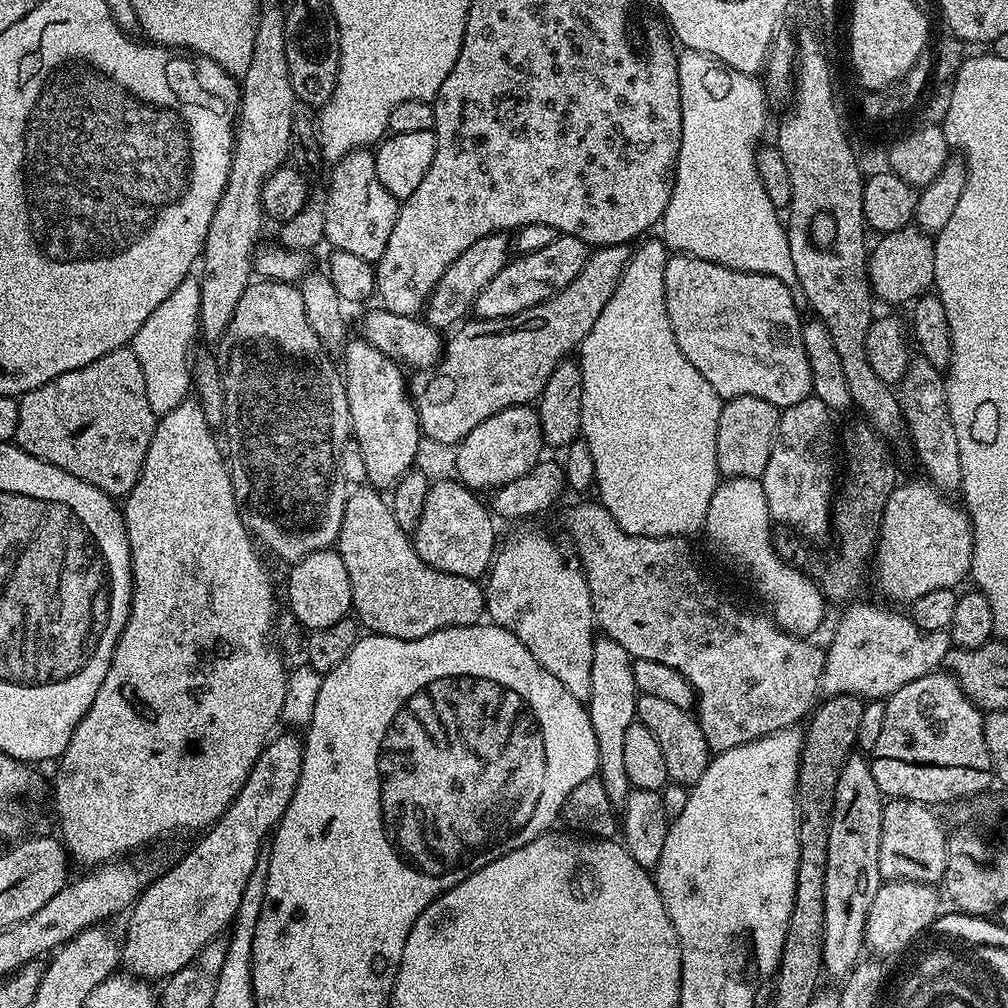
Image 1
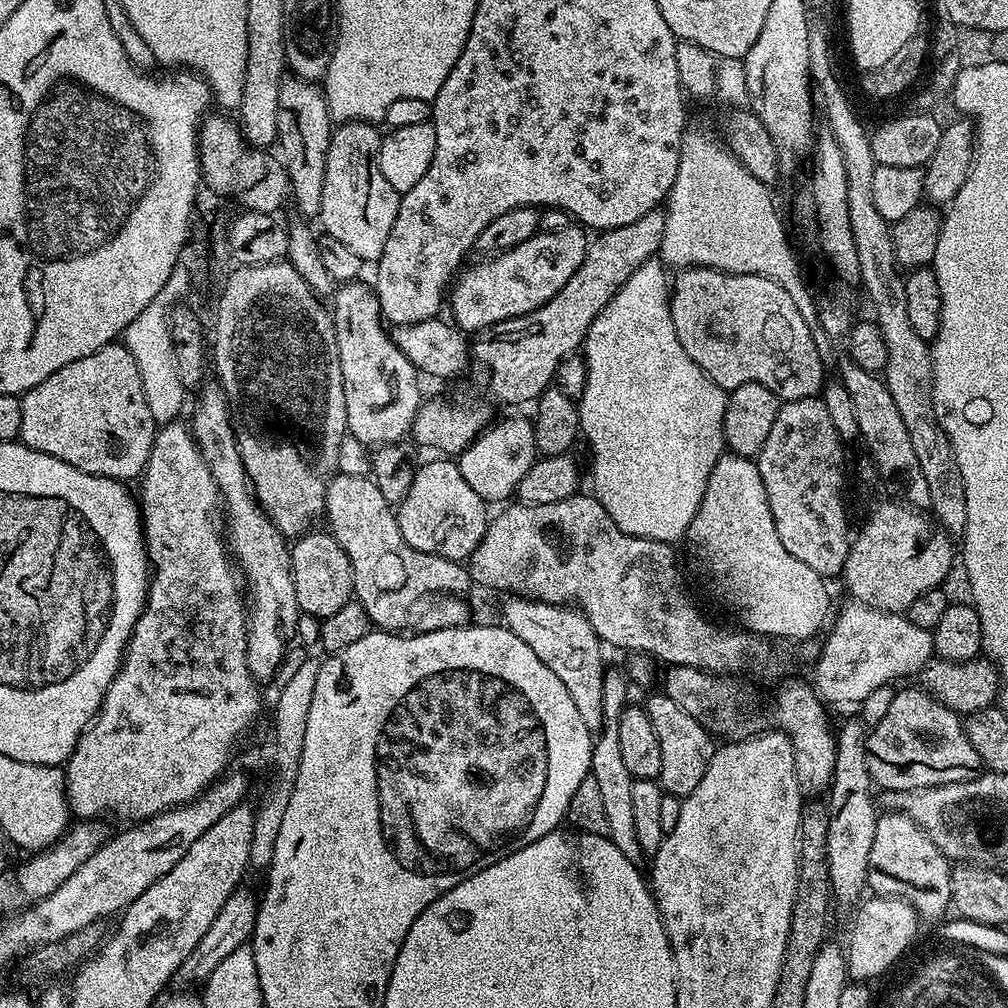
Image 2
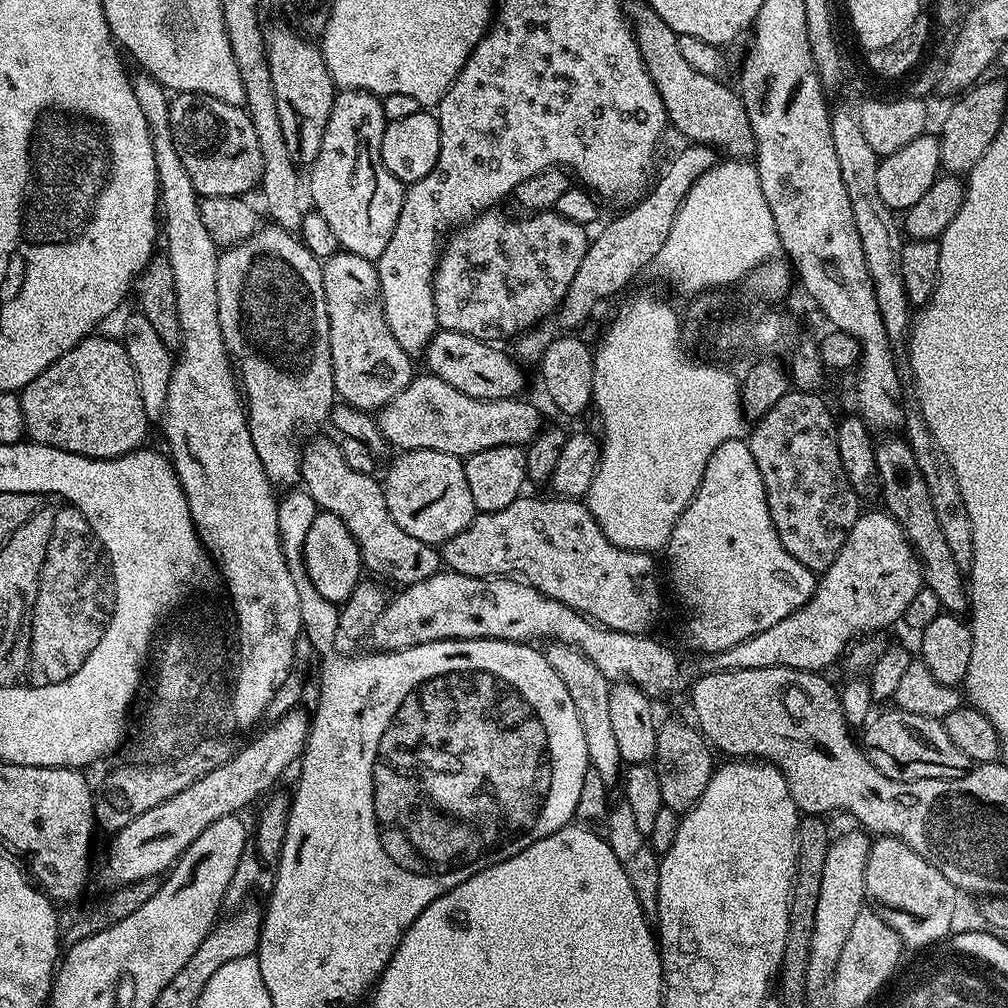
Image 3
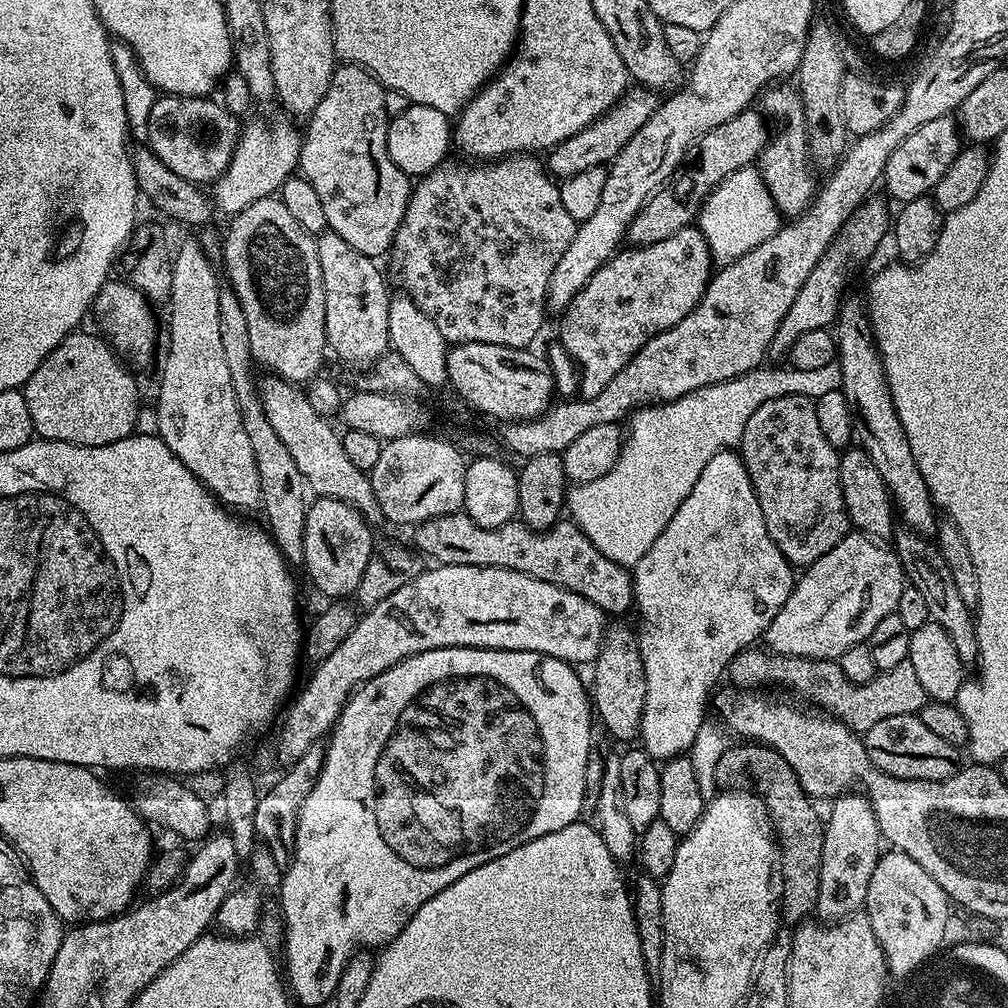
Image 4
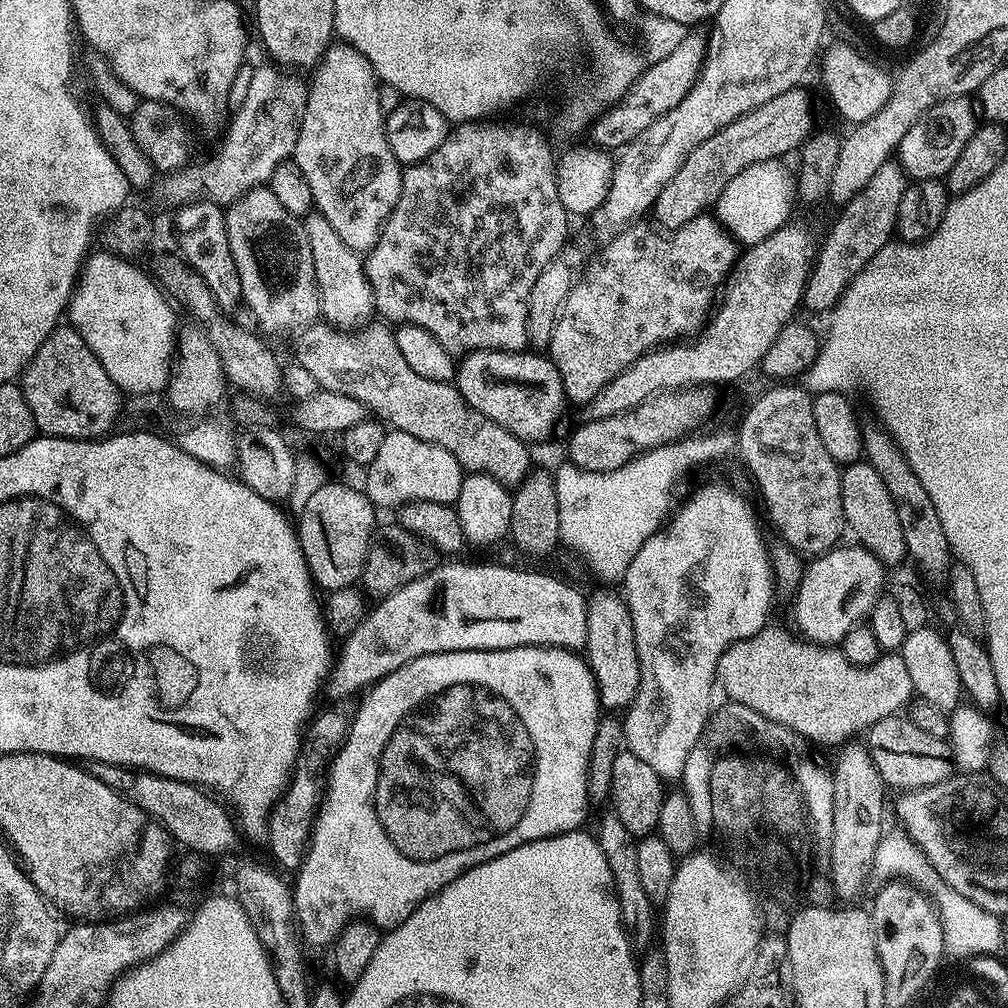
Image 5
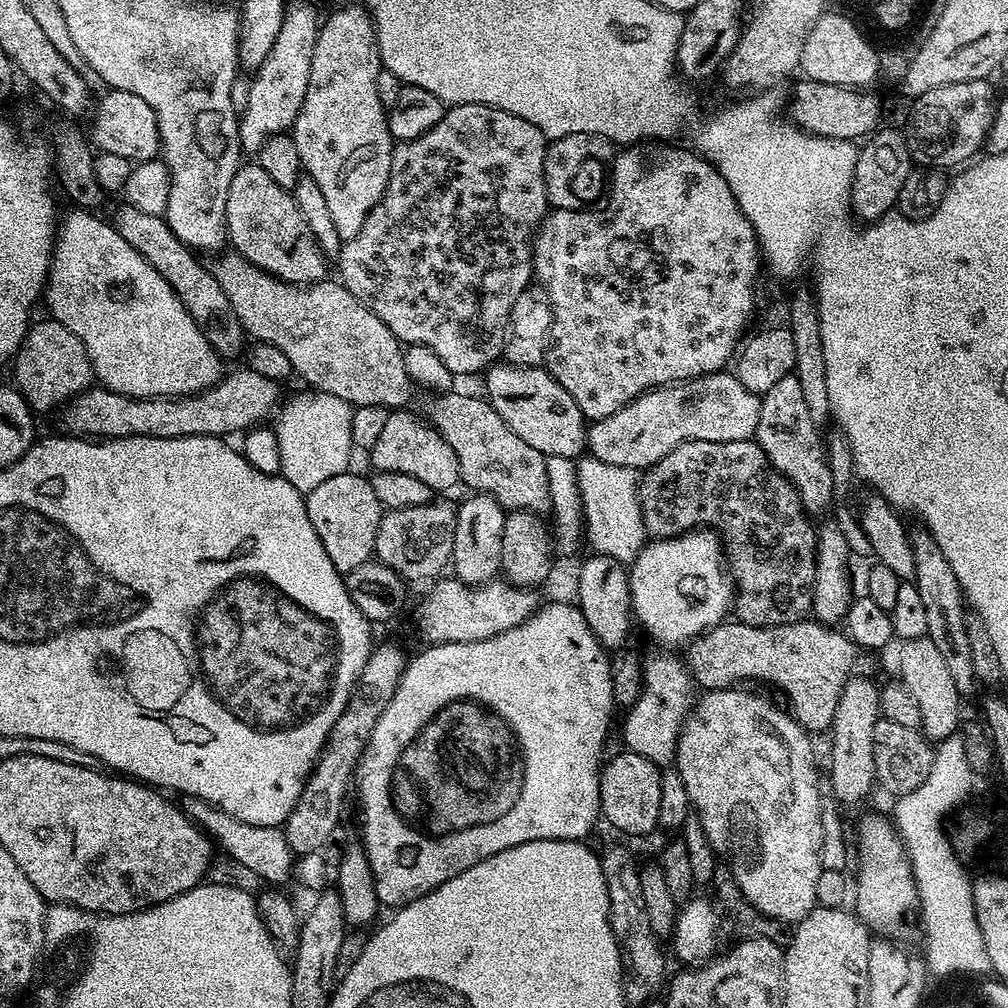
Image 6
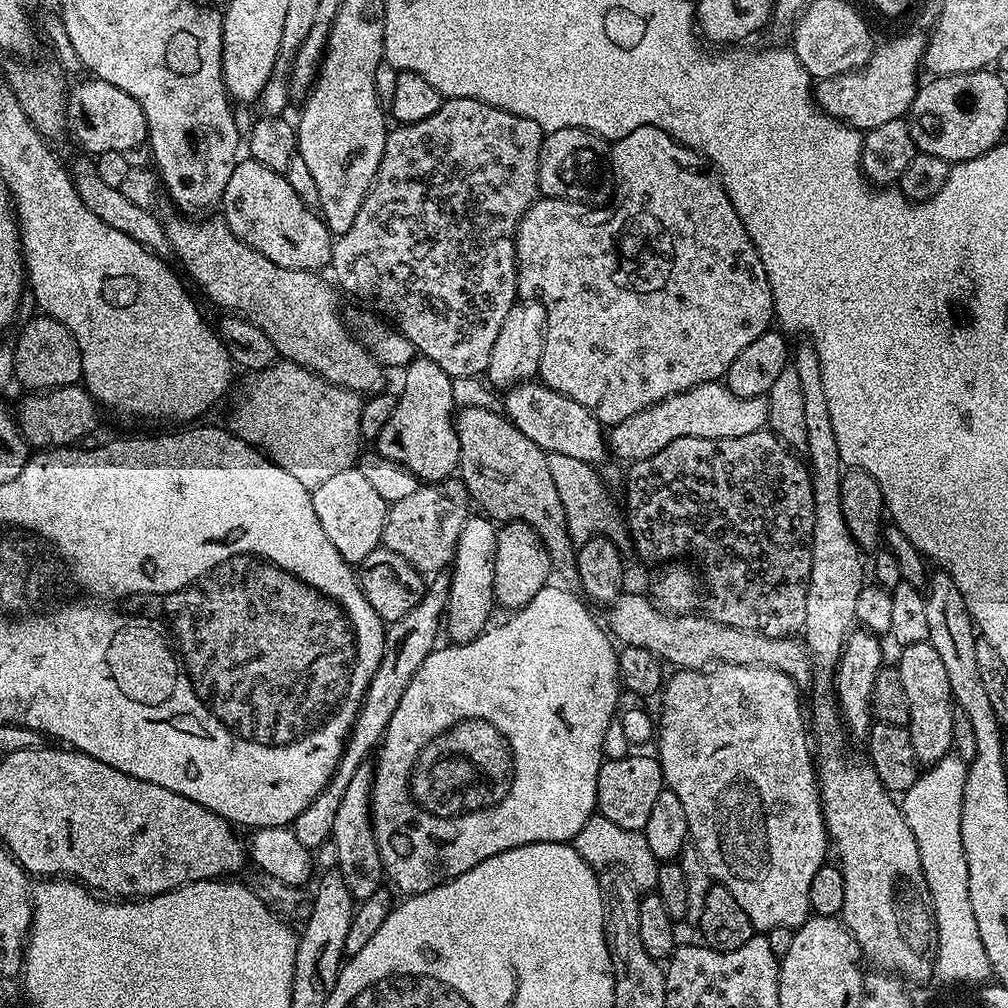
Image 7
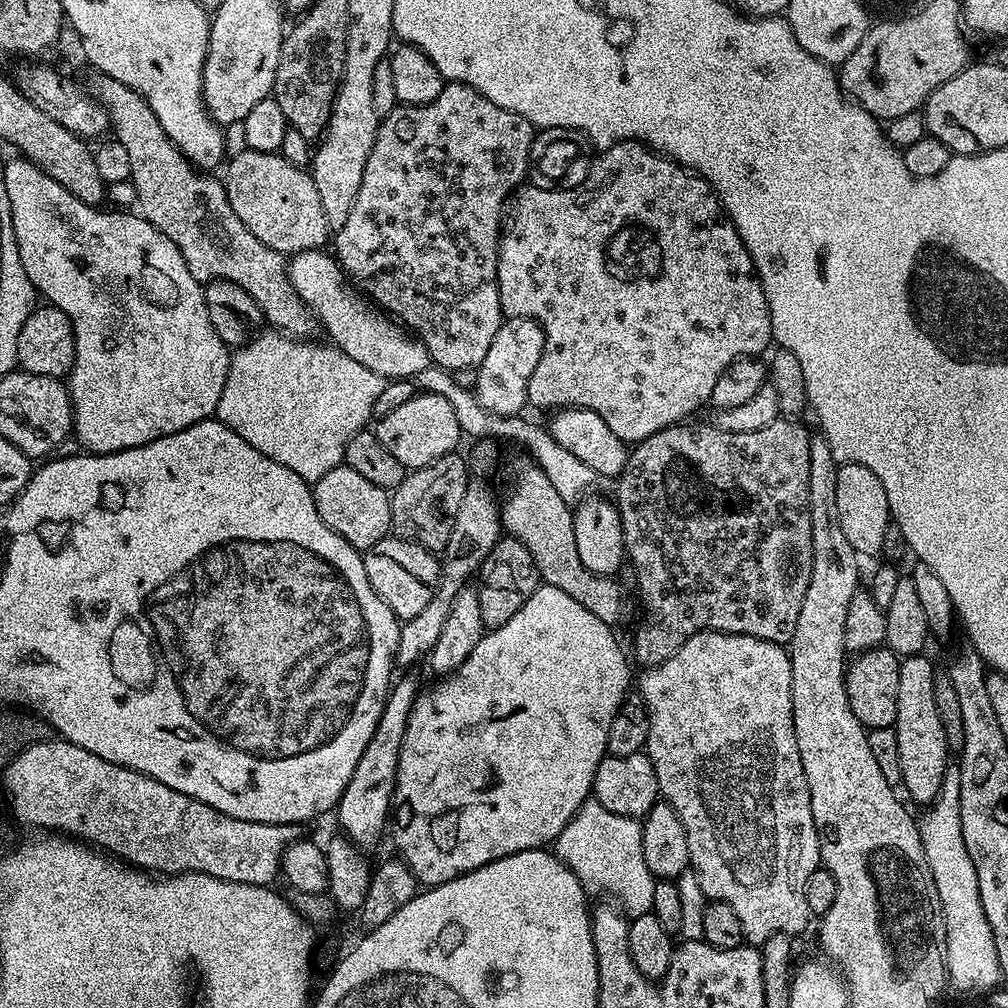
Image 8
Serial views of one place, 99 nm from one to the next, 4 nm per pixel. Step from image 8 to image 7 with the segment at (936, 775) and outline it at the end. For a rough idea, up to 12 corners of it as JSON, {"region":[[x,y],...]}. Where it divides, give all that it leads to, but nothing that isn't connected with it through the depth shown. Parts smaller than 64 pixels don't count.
{"region":[[903,645],[906,727],[921,765],[953,751],[954,701],[938,650]]}

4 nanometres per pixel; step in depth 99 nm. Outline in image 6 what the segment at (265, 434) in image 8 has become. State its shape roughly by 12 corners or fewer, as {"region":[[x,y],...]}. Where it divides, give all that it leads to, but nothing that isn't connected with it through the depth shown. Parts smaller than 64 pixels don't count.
{"region":[[303,390],[275,413],[279,475],[301,492],[349,471],[353,405]]}

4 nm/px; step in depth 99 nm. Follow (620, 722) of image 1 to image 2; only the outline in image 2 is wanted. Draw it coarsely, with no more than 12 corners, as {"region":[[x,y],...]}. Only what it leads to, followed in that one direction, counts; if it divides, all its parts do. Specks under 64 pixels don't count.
{"region":[[605,671],[604,725],[590,774],[604,803],[608,839],[640,862],[633,779],[618,722],[630,704],[623,671]]}

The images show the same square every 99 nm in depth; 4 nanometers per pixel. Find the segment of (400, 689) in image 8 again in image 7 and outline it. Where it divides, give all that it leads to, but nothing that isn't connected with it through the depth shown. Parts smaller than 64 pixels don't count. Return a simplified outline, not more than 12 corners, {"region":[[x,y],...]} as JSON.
{"region":[[374,768],[342,794],[330,841],[356,902],[386,880],[372,829]]}

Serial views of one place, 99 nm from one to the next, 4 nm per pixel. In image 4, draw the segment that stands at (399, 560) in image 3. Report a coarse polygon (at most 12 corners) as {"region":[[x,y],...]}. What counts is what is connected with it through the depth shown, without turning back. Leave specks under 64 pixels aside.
{"region":[[268,374],[258,395],[317,497],[346,502],[369,525],[384,515],[369,473],[307,391]]}

